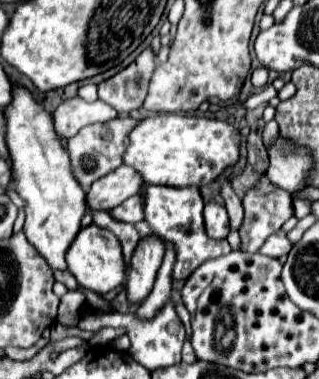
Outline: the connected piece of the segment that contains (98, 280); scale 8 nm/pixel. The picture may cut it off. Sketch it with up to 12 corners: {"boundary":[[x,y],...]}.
{"boundary":[[81,228],[67,252],[69,272],[105,296],[125,284],[117,236]]}

